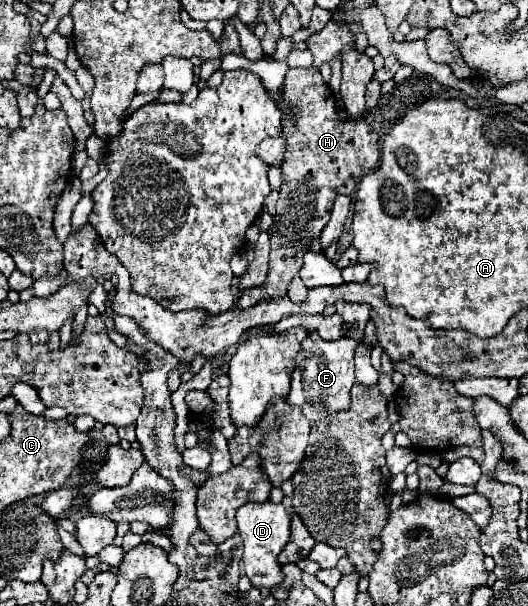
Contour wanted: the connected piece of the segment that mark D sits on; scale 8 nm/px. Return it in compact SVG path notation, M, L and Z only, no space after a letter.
M244 503L236 511L238 521L238 533L244 543L244 555L242 555L242 567L246 577L254 587L276 587L282 583L282 569L278 565L278 555L284 549L284 545L290 539L290 519L292 511L286 509L282 503Z

